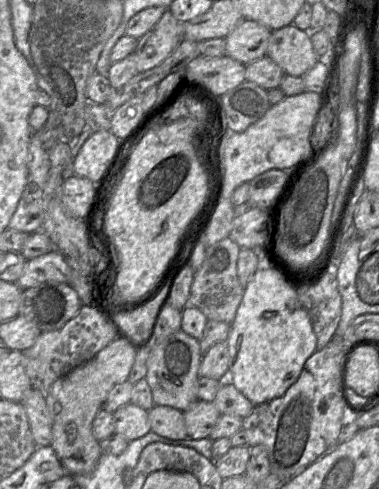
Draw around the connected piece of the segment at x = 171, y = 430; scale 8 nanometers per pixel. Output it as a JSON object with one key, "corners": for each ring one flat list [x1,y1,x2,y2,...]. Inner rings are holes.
{"corners":[[154,405,148,411,151,431,171,440,186,440,184,412,170,406]]}

